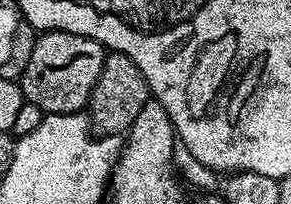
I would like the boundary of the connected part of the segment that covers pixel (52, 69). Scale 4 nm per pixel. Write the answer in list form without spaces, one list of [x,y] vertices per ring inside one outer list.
[[[60,29],[43,32],[32,49],[31,59],[20,78],[25,100],[43,114],[80,113],[90,104],[90,96],[102,74],[107,50],[96,39],[63,33]]]

